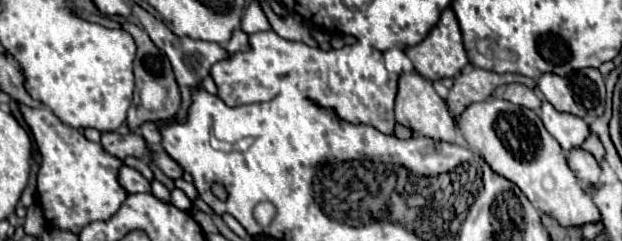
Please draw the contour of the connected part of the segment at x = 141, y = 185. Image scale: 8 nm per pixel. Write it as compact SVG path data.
M122 165L118 171L118 183L128 191L128 193L148 193L150 191L150 183L148 179L144 179L136 169Z

